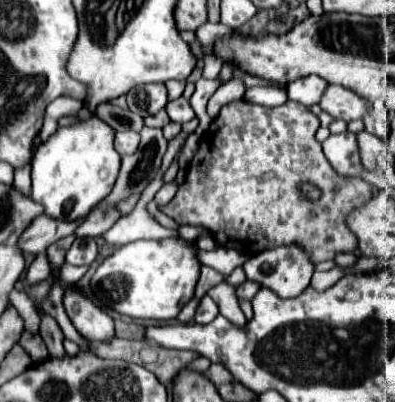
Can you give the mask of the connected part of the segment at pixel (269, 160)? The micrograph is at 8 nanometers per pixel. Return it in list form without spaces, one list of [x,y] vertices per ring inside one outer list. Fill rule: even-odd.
[[[246,99],[230,101],[222,107],[220,115],[200,137],[198,153],[186,167],[186,177],[178,187],[176,197],[168,205],[158,209],[180,225],[204,225],[218,245],[242,251],[246,255],[256,255],[278,245],[300,243],[312,255],[312,261],[320,263],[326,259],[334,259],[340,251],[354,251],[358,247],[358,241],[346,227],[344,219],[354,207],[362,205],[370,193],[374,193],[374,187],[362,179],[342,179],[340,175],[336,175],[330,163],[326,163],[322,147],[314,137],[318,127],[318,115],[294,101],[286,101],[280,107],[264,107]],[[302,181],[318,185],[322,189],[322,197],[314,203],[304,199],[298,193],[298,183]]]

